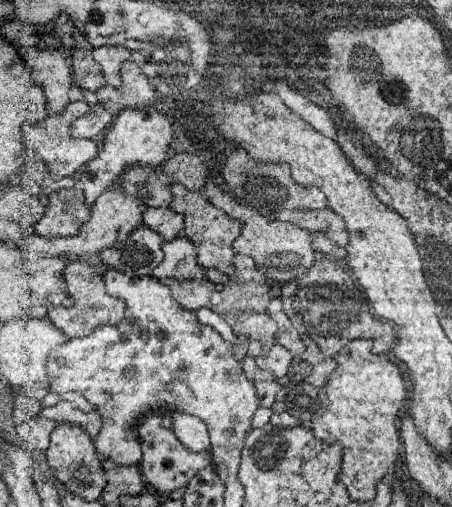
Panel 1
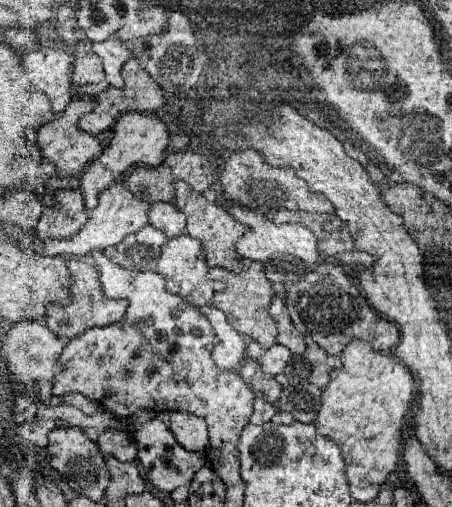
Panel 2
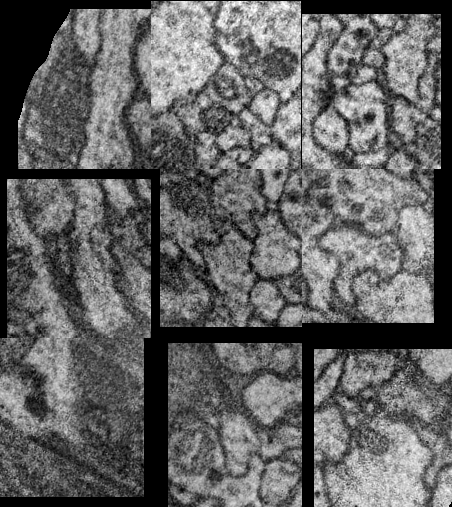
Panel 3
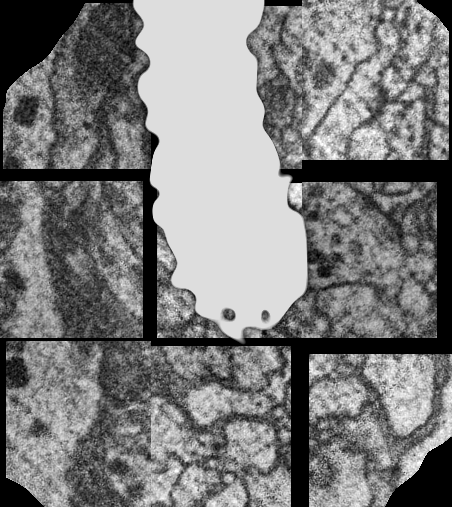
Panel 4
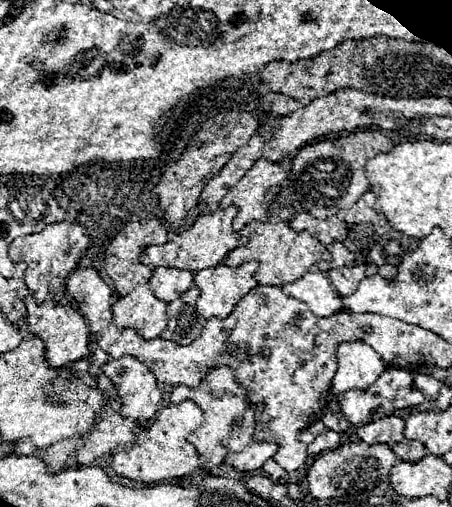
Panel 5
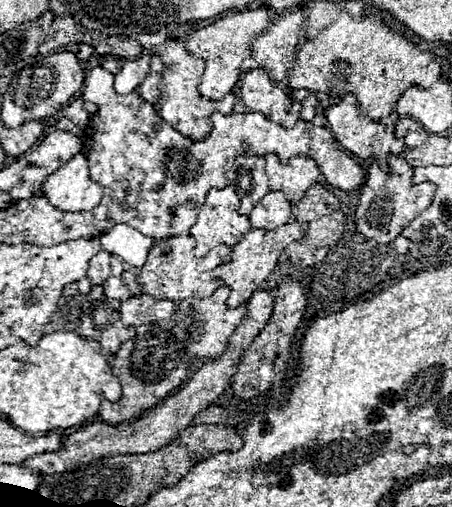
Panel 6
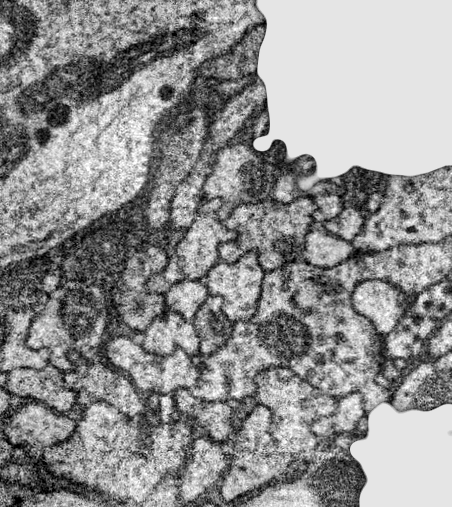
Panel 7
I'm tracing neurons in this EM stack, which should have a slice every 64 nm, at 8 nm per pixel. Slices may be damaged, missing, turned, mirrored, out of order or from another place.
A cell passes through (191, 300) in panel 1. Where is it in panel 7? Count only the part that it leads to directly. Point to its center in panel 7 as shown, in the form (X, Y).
(239, 283)

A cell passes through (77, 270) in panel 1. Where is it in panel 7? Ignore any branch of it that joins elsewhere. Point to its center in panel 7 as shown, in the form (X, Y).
(295, 403)

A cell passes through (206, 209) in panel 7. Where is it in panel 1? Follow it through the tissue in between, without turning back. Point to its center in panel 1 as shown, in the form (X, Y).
(213, 233)

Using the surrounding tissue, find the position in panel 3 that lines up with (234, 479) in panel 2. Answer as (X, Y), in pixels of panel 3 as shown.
(313, 64)

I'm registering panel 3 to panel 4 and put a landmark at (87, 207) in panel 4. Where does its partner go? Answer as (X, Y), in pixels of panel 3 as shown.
(92, 239)

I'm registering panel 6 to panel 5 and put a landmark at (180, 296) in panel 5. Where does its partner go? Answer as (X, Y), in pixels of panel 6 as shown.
(257, 198)

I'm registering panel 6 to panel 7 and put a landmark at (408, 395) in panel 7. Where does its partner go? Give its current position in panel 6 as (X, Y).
(64, 89)

